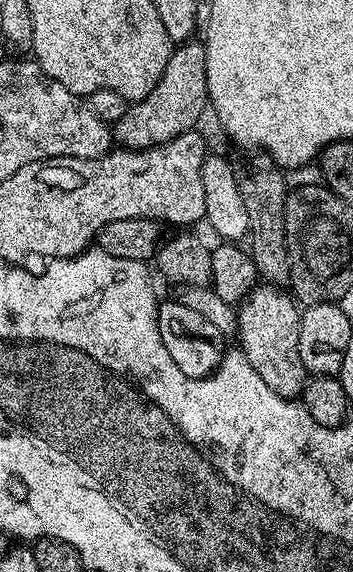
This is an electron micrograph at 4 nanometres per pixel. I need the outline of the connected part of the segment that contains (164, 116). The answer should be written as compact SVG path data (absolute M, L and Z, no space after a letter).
M192 39L178 44L157 86L143 100L132 102L121 119L113 123L113 137L126 150L151 149L177 135L192 132L208 108L208 77L205 71L204 44Z

